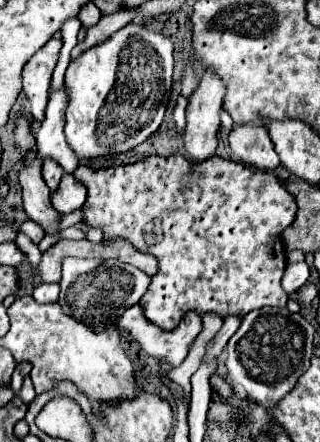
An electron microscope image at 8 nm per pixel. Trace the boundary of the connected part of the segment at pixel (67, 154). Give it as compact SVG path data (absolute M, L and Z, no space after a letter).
M57 91L49 97L43 125L37 133L37 145L39 145L39 159L53 159L63 167L65 173L73 173L79 165L79 159L75 157L75 151L69 147L65 133L63 133L63 121L65 121L65 105L67 95L65 91Z

